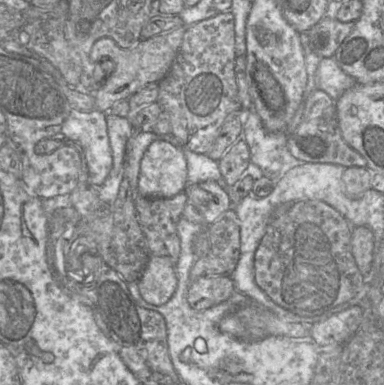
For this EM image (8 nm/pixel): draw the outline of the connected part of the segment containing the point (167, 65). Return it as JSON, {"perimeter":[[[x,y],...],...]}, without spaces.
{"perimeter":[[[186,27],[162,33],[145,40],[136,46],[123,49],[109,37],[97,40],[90,51],[90,59],[94,62],[111,60],[115,64],[113,72],[106,78],[104,84],[91,95],[95,97],[95,110],[107,112],[119,100],[128,99],[141,88],[151,83],[158,83],[170,70],[179,51]]]}

